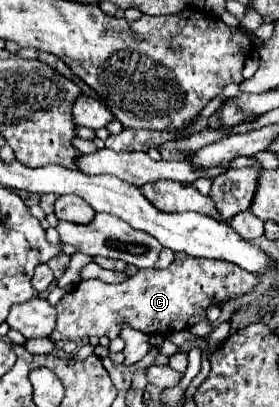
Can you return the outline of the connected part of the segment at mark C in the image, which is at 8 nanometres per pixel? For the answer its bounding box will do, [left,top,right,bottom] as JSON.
[51,252,257,340]

